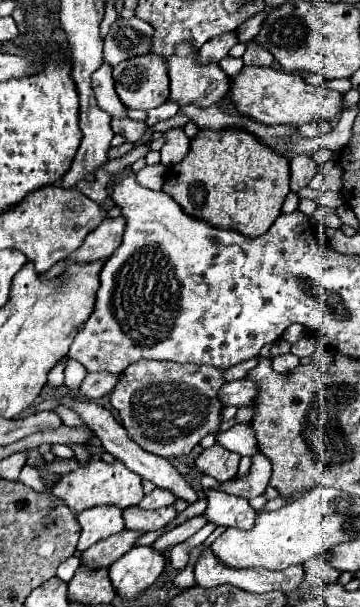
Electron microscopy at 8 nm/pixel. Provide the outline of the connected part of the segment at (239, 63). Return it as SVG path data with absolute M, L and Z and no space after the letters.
M227 56L225 60L221 60L223 62L223 70L227 72L227 76L233 76L233 74L237 74L241 68L243 68L243 60L241 58L231 58L231 56Z

